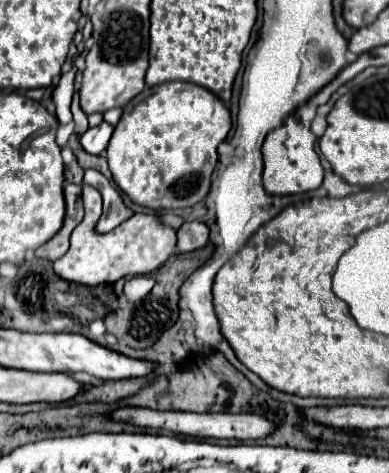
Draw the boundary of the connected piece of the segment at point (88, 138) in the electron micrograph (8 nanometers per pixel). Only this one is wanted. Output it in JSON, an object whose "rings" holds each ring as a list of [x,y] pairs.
{"rings":[[[103,121],[101,125],[97,127],[89,127],[83,135],[81,135],[81,145],[87,153],[91,155],[99,155],[105,151],[109,139],[111,139],[111,133],[113,133],[113,125]]]}

